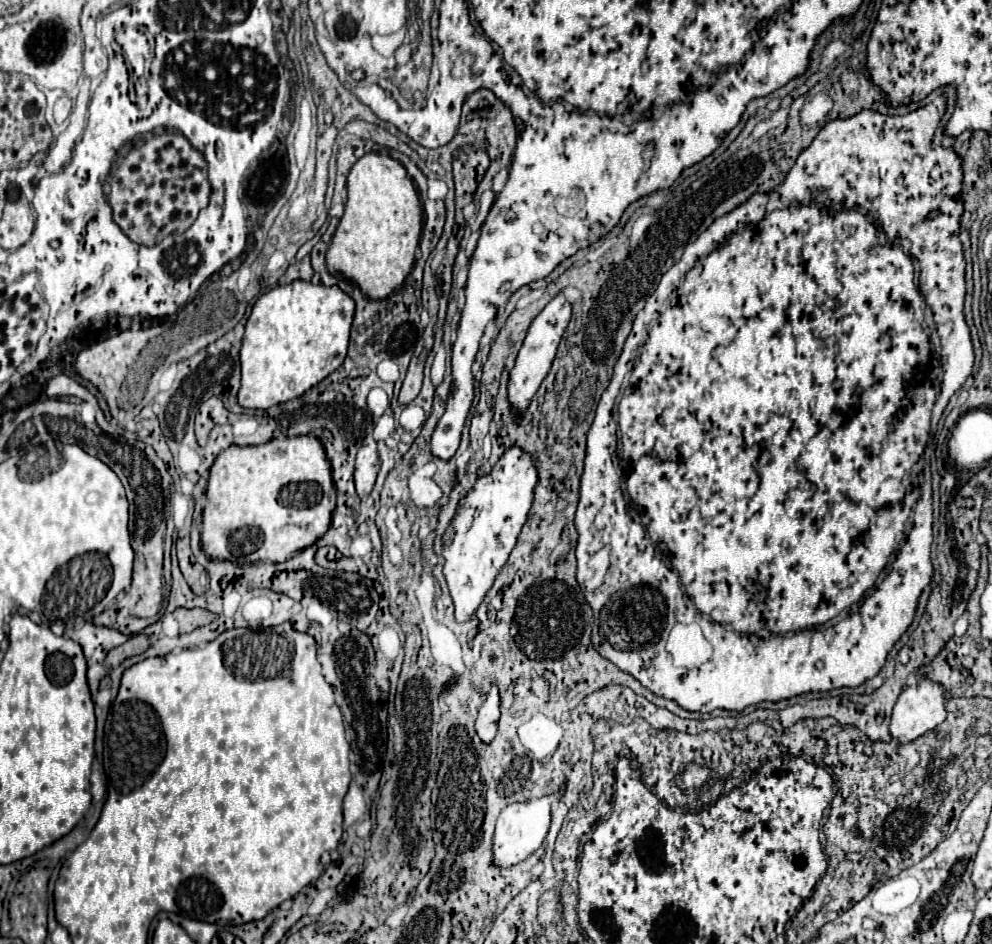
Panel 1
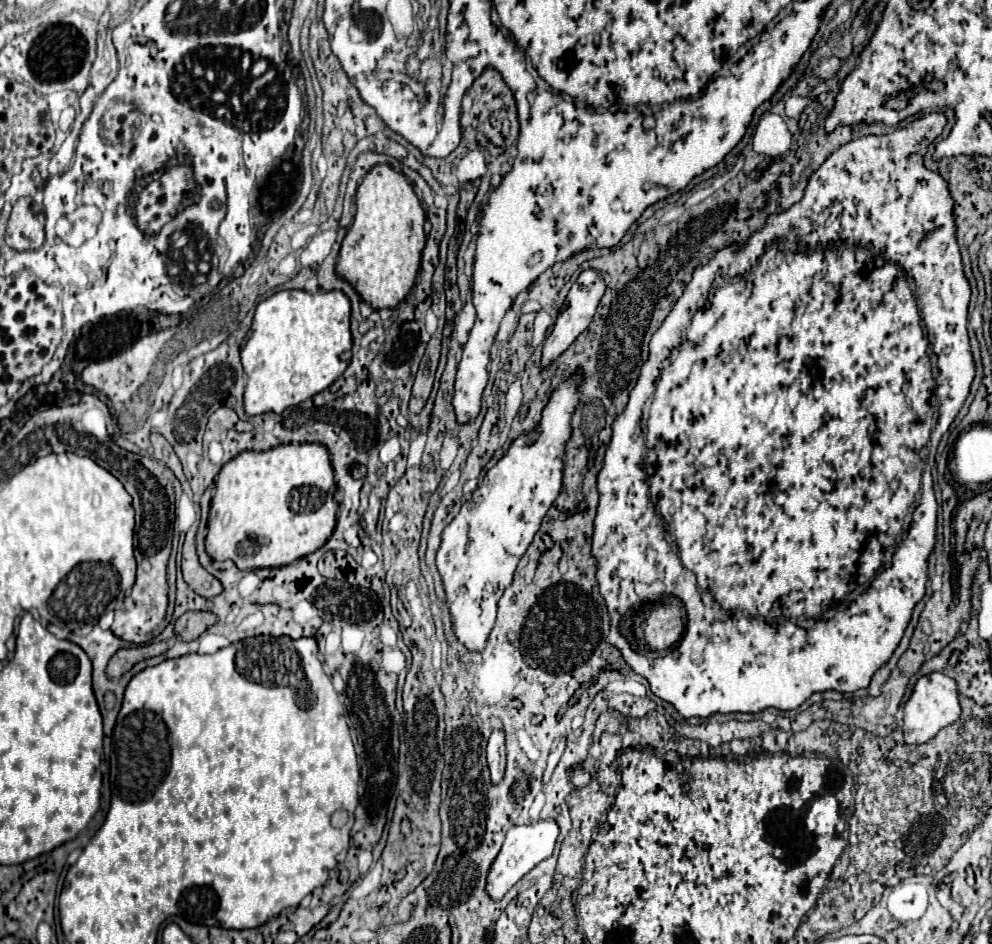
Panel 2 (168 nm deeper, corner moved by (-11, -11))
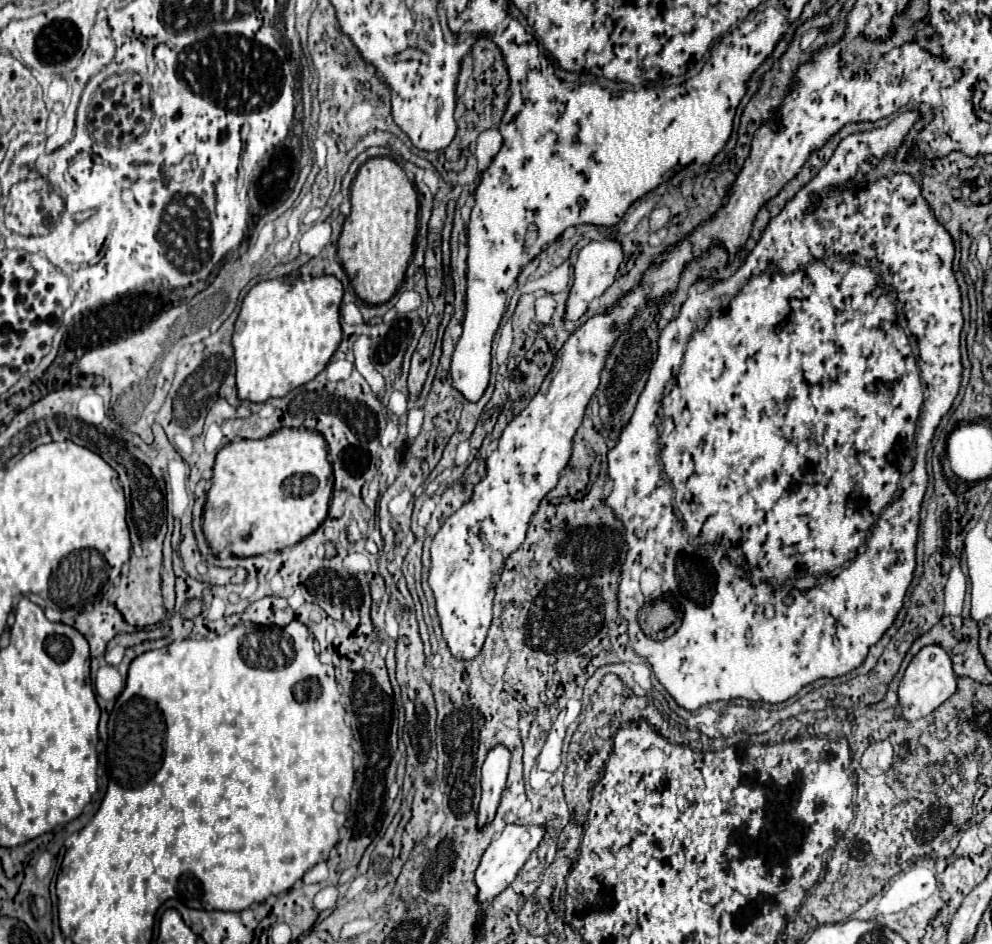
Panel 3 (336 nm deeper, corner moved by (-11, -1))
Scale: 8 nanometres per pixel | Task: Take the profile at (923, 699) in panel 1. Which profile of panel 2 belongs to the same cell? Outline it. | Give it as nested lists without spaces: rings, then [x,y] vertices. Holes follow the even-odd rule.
[[[932,672],[928,676],[922,676],[910,694],[910,698],[902,706],[904,712],[904,722],[902,722],[902,732],[904,740],[908,744],[922,744],[928,742],[938,734],[940,728],[956,722],[960,718],[960,704],[958,704],[958,688],[956,682],[942,674],[942,672]]]

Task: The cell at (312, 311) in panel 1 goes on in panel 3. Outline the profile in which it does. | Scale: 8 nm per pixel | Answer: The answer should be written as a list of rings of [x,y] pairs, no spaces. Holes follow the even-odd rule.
[[[320,276],[296,282],[284,280],[264,280],[258,282],[244,298],[240,316],[234,324],[234,356],[236,356],[236,386],[238,398],[242,402],[266,402],[268,398],[282,398],[294,388],[314,380],[330,362],[332,354],[342,342],[340,328],[340,302],[342,302],[342,282],[336,276]]]

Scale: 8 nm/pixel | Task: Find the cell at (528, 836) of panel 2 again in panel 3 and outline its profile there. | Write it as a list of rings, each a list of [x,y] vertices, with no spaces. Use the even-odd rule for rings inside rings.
[[[508,824],[488,846],[488,850],[482,856],[482,862],[476,870],[476,886],[478,886],[478,898],[480,902],[492,902],[502,890],[508,888],[508,884],[516,878],[520,868],[524,866],[526,858],[536,850],[540,840],[544,838],[546,828],[540,824],[522,826],[522,824]]]

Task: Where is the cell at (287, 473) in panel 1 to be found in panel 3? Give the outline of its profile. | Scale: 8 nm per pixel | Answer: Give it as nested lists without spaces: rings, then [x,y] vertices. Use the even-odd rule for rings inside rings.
[[[280,428],[260,440],[238,440],[226,444],[214,464],[212,486],[204,506],[204,536],[214,554],[222,552],[230,542],[236,556],[258,556],[294,546],[308,538],[328,516],[332,500],[334,476],[328,462],[328,444],[322,434],[306,428]]]

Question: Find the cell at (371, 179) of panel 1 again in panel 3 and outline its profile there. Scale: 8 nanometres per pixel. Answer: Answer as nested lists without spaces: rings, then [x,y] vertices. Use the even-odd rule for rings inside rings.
[[[388,156],[370,158],[360,166],[350,188],[352,212],[342,226],[338,258],[356,290],[368,304],[384,304],[404,280],[408,262],[414,256],[418,226],[418,194],[404,170]]]

